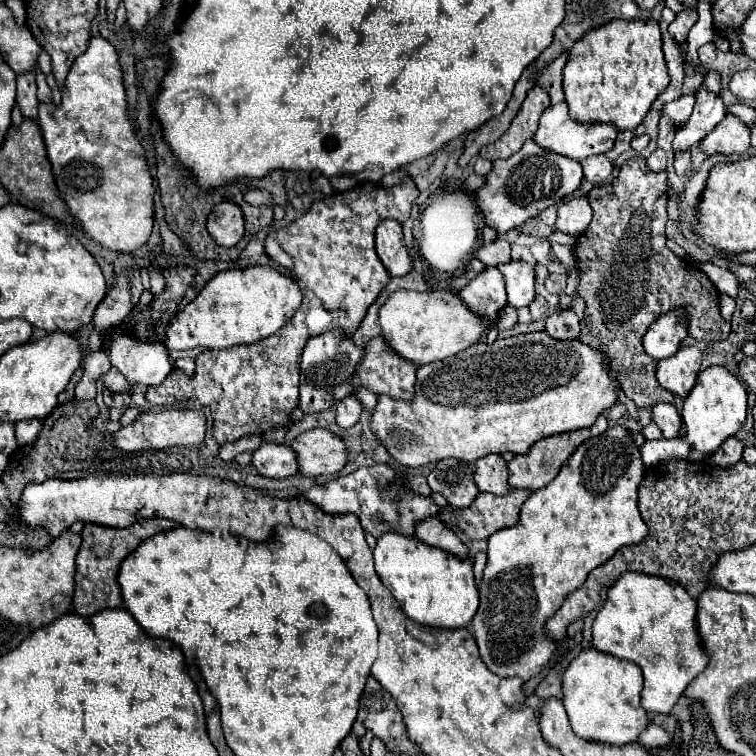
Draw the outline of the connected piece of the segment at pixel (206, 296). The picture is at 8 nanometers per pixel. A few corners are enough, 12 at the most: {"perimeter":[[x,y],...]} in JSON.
{"perimeter":[[272,267],[232,269],[166,327],[166,349],[258,343],[302,293]]}

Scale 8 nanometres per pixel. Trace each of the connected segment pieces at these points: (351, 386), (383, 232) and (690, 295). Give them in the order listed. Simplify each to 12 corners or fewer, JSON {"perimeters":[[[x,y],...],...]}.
{"perimeters":[[[374,337],[360,367],[334,389],[412,401],[416,365]],[[402,225],[376,227],[376,253],[390,277],[412,269]],[[632,157],[588,193],[580,341],[636,407],[676,395],[652,321],[726,339],[718,291],[666,249],[668,173]]]}

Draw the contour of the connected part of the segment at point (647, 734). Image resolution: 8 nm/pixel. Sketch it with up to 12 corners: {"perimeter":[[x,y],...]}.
{"perimeter":[[648,723],[640,743],[648,749],[668,745],[672,735]]}

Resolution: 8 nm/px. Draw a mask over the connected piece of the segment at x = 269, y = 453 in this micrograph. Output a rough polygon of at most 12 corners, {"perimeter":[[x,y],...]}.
{"perimeter":[[262,443],[252,455],[260,475],[286,479],[298,473],[288,445]]}

